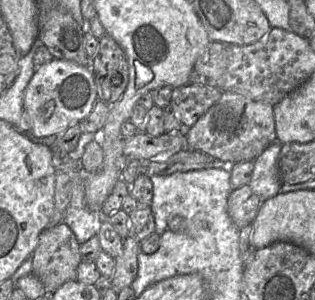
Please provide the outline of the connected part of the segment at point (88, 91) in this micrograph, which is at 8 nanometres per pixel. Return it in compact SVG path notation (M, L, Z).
M52 59L36 68L24 92L23 109L30 116L30 136L34 139L47 138L79 123L91 113L97 100L94 77L89 67L68 60Z

